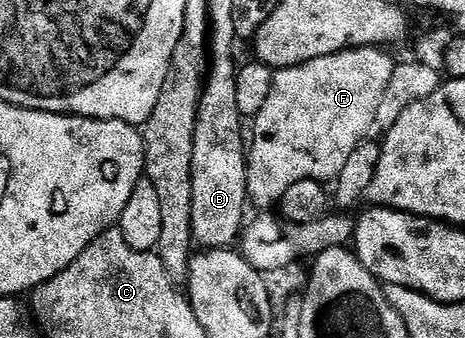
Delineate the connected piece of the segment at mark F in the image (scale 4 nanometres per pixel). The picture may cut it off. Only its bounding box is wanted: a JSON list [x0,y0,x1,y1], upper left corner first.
[246,46,394,210]

